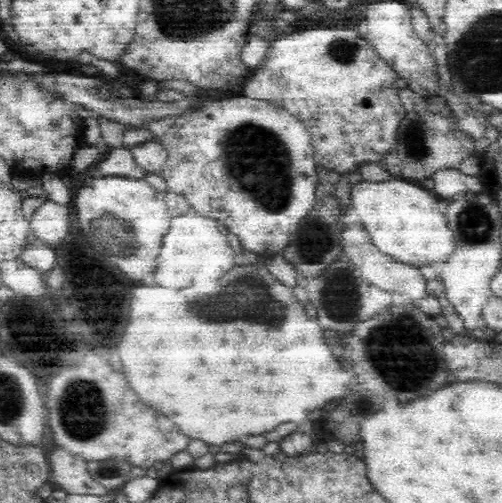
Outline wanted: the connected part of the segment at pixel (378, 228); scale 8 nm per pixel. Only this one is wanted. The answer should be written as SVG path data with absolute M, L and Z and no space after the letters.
M404 180L351 184L350 197L355 223L370 235L370 242L380 252L399 263L417 268L446 260L454 250L454 235L448 228L440 202L428 190Z

